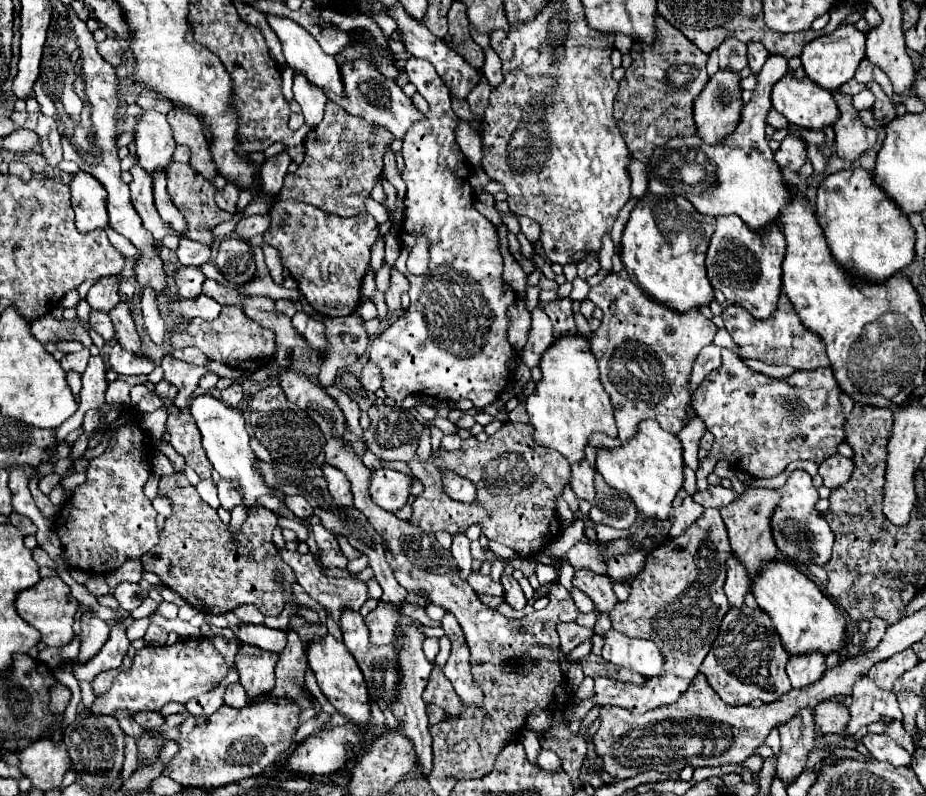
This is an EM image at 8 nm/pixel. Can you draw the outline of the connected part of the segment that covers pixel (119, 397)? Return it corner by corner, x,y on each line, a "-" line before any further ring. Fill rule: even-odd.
119,375
113,382
109,382
105,394
106,403
114,406
116,409
127,409
129,403
129,389
133,385
144,384
148,380
146,375
125,376

